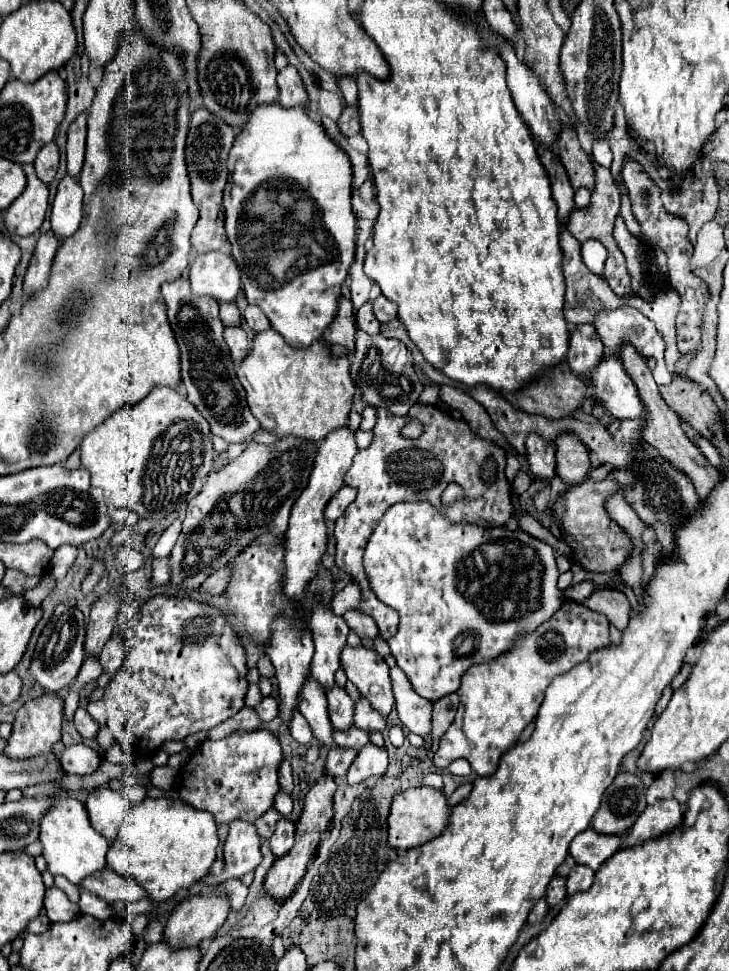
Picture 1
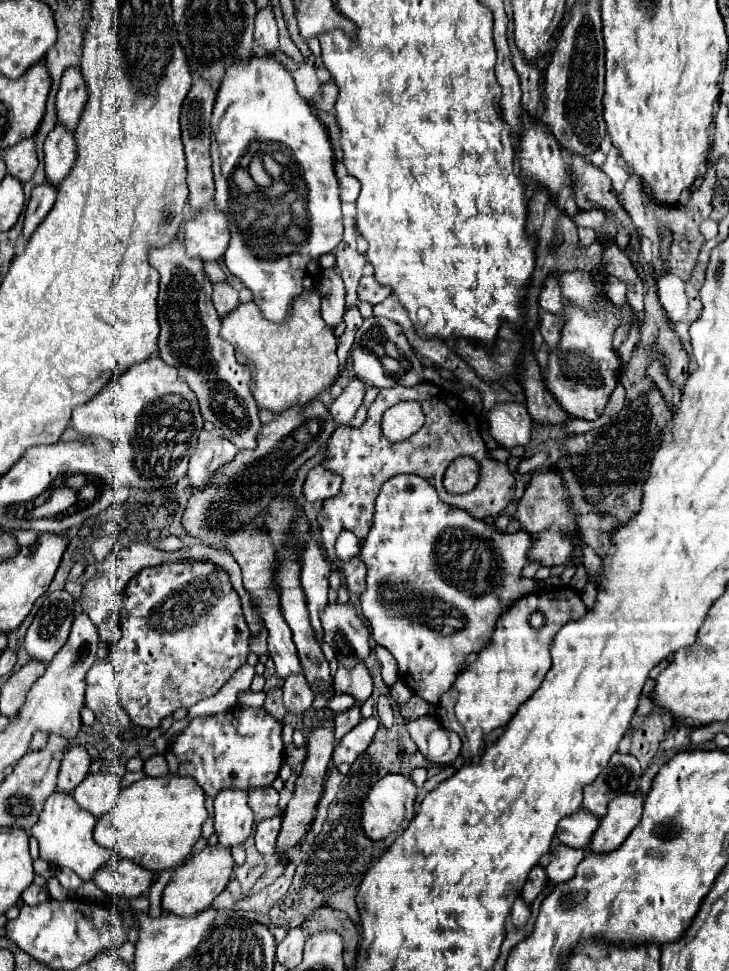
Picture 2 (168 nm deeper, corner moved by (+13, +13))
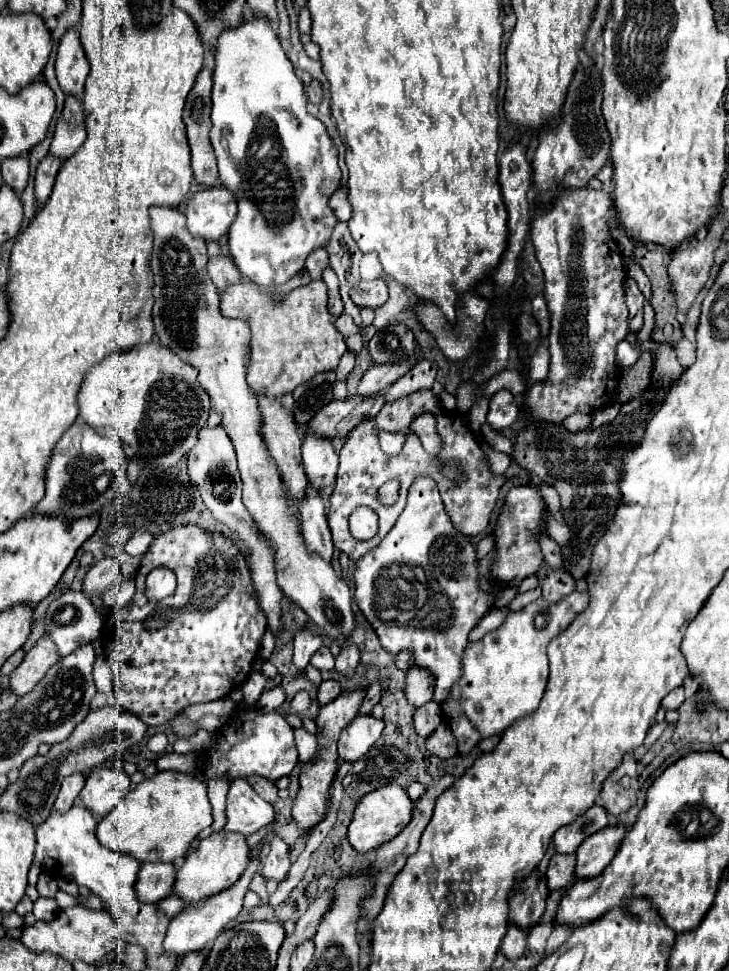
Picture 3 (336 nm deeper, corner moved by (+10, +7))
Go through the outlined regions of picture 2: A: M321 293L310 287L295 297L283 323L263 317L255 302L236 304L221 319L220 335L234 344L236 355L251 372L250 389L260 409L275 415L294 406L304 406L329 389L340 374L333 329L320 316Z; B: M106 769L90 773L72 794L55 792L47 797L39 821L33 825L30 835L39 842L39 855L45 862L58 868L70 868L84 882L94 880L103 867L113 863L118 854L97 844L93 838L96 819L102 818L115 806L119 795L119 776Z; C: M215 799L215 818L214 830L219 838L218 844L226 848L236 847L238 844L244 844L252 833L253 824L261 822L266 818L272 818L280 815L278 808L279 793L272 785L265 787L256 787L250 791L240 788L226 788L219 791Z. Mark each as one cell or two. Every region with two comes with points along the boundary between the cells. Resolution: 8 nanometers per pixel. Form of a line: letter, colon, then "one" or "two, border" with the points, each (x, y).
A: one
B: two, border (72, 794), (72, 797), (95, 817)
C: two, border (248, 791), (248, 803), (256, 822)

